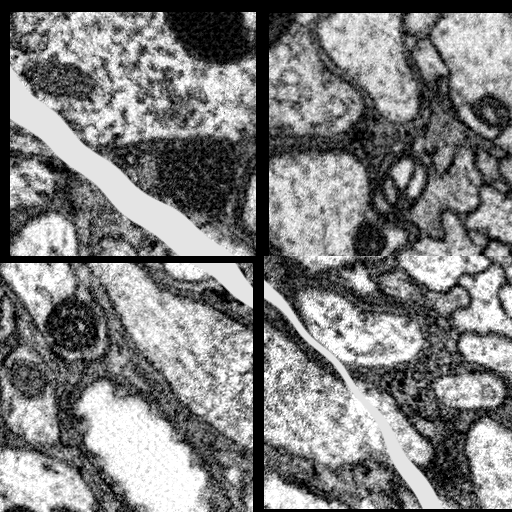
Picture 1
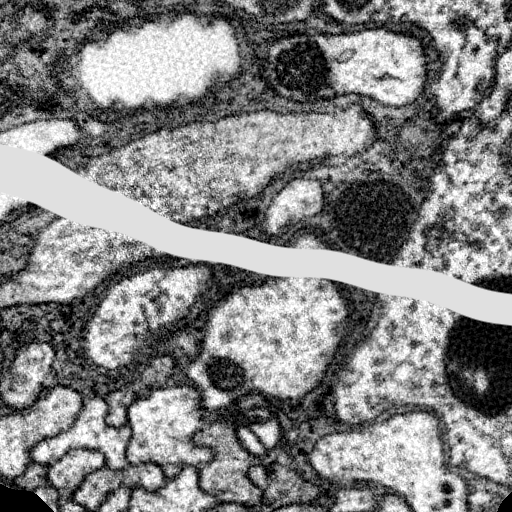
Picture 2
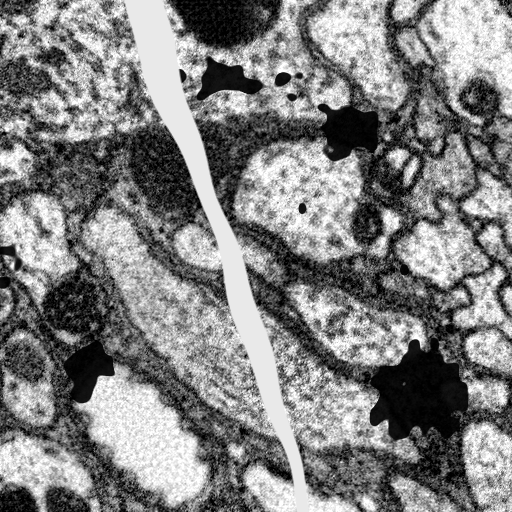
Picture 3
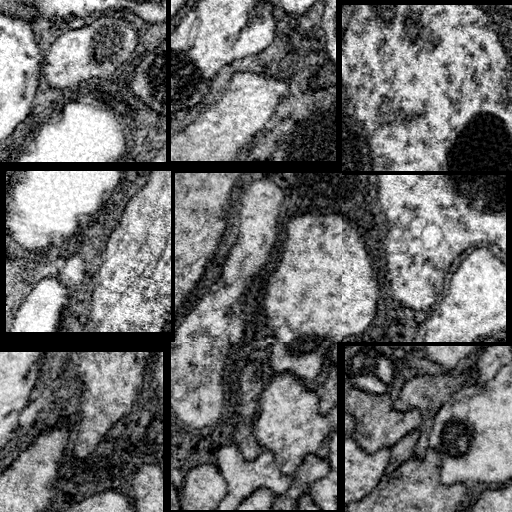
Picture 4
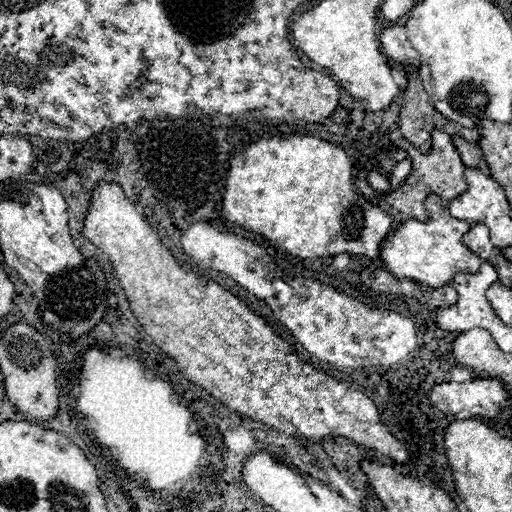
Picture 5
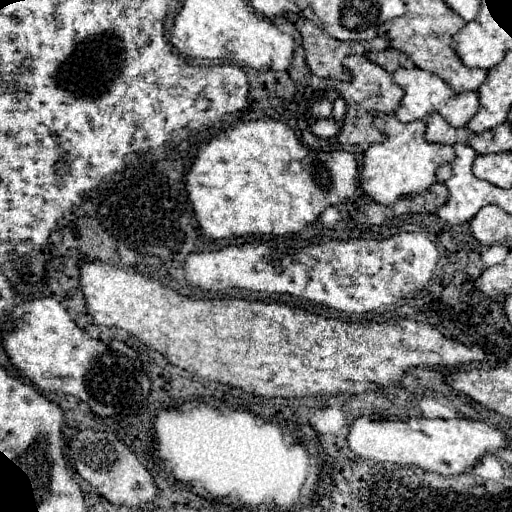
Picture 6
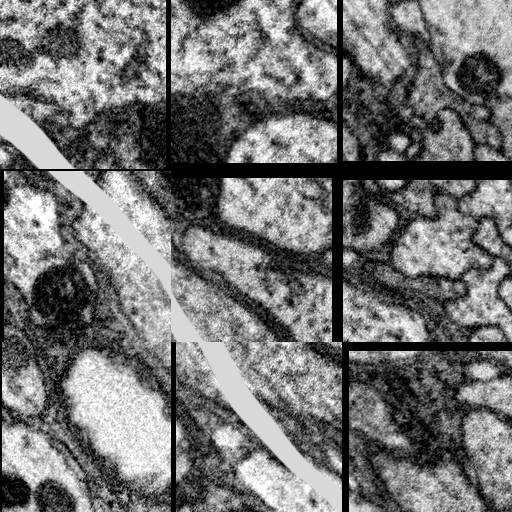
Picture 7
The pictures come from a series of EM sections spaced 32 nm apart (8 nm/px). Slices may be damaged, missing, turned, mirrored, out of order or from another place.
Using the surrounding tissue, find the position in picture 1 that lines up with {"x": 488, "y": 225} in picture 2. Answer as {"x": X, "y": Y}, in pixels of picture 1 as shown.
{"x": 143, "y": 71}

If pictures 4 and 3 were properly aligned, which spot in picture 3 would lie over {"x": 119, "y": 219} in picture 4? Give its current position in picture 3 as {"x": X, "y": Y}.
{"x": 193, "y": 391}

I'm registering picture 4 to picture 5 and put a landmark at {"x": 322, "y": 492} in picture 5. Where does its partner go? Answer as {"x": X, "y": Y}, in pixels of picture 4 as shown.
{"x": 30, "y": 379}

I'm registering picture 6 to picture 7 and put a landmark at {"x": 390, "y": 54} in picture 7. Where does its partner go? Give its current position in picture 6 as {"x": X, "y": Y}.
{"x": 269, "y": 40}

